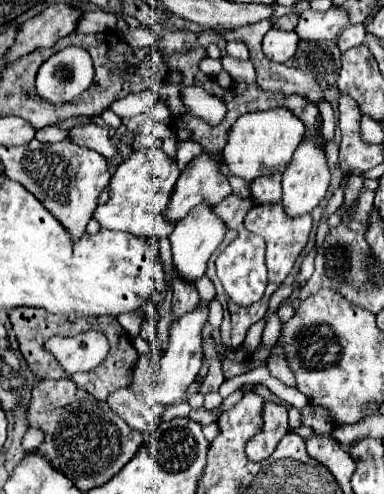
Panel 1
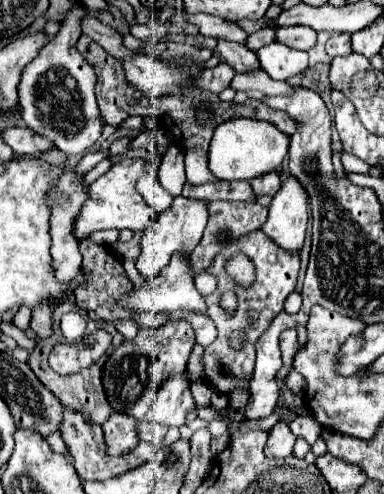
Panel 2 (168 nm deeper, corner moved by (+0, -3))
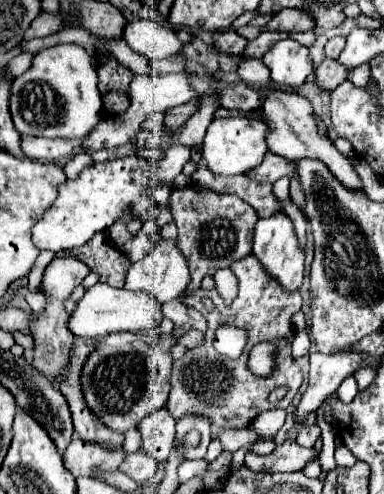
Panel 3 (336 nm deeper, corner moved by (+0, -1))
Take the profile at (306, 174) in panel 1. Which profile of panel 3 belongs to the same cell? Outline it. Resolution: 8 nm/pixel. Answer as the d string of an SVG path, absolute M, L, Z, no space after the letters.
M277 212L269 218L259 218L255 224L255 238L253 238L253 254L259 258L259 262L265 266L265 270L279 280L279 284L285 290L299 290L303 282L303 262L305 254L303 248L299 246L295 226L291 218L285 212Z

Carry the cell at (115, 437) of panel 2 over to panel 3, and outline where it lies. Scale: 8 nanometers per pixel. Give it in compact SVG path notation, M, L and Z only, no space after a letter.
M75 438L65 450L65 466L75 476L93 476L95 470L117 470L125 460L123 446L109 448L99 442Z

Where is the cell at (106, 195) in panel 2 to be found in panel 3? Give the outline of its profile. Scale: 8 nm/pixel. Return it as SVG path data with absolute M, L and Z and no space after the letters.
M123 158L97 162L85 168L77 180L63 182L59 186L57 200L47 210L47 216L43 216L39 224L33 226L35 246L39 250L51 250L51 252L83 246L95 232L109 228L113 222L125 220L127 212L133 212L133 216L141 222L155 220L155 214L159 214L159 206L149 198L149 194L137 194L131 188L129 190L123 188L123 172L119 172L119 166L123 170Z

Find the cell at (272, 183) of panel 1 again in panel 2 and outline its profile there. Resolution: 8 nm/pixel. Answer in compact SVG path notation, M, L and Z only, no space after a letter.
M273 171L249 180L249 183L256 196L274 196L281 187L281 179L277 172Z

